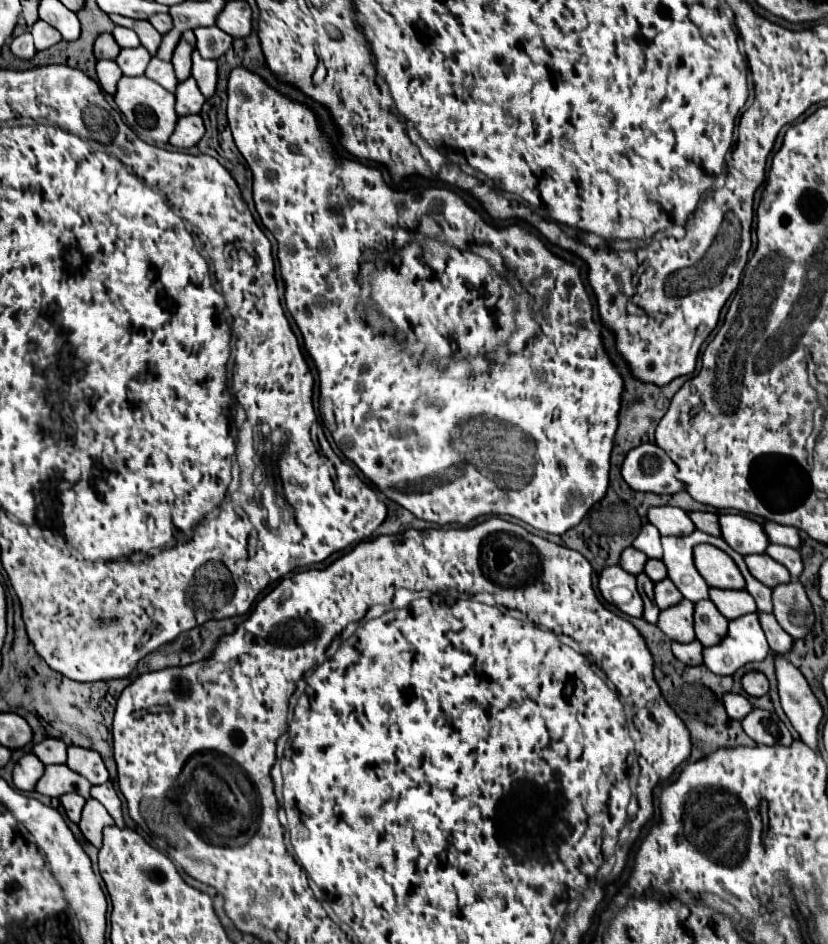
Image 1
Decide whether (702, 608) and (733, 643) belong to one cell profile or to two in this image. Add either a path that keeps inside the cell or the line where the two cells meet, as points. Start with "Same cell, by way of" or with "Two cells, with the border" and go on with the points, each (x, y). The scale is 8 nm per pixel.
Two cells, with the border (705, 647), (715, 646), (716, 644), (720, 644), (720, 642), (722, 642), (722, 640), (725, 638), (725, 635), (727, 634), (729, 621)

